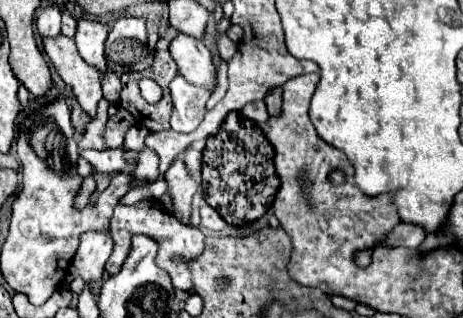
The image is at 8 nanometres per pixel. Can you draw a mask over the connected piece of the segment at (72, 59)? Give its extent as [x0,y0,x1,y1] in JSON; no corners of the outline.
[43,35,103,117]

